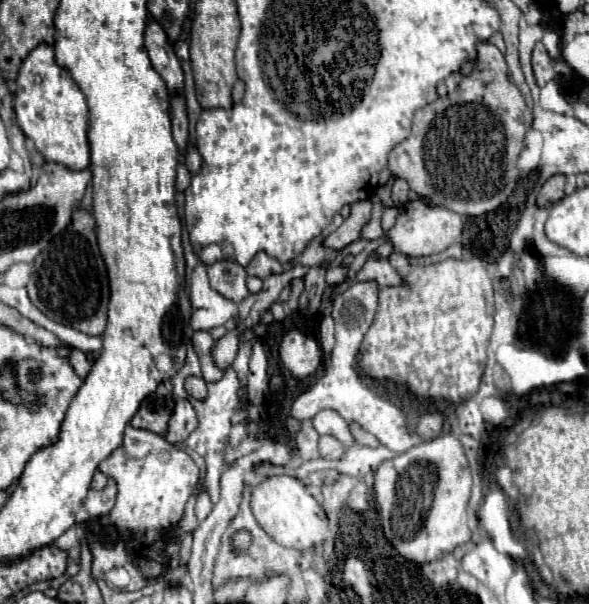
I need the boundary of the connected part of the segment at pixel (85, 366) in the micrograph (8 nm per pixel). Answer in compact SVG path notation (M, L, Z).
M71 349L69 361L71 361L73 369L77 371L77 375L79 375L81 379L85 379L85 377L89 375L89 371L91 371L91 363L89 363L89 359L85 357L83 351L79 351L79 349Z

